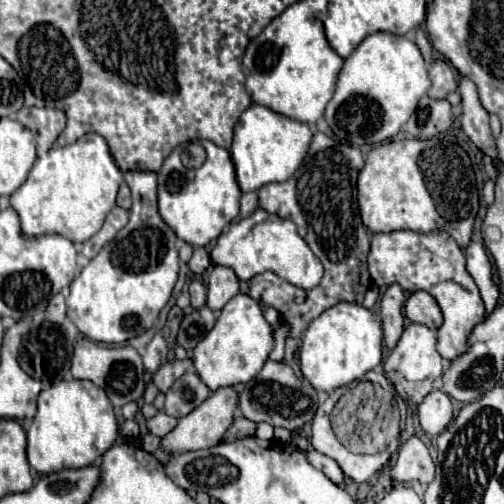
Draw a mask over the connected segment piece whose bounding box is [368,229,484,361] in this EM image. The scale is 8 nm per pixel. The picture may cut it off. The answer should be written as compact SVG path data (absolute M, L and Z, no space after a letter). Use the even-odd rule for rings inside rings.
M434 229L430 233L416 231L392 231L374 233L368 267L372 281L378 287L388 287L398 283L404 291L428 291L440 305L444 313L444 323L438 329L438 351L444 359L454 359L466 351L466 337L476 323L484 319L484 303L474 279L466 271L464 251L458 243L444 231ZM468 291L468 295L464 295Z

